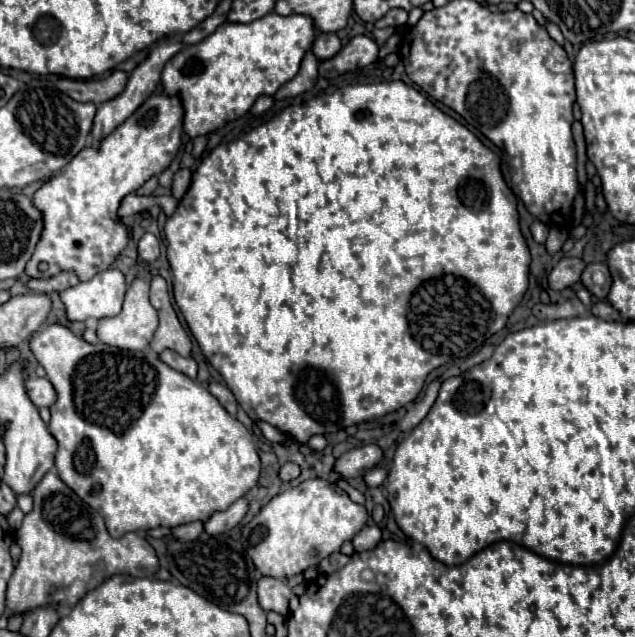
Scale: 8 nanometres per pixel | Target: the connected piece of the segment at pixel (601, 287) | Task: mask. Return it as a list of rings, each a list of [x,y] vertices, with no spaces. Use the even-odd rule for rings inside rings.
[[[590,263],[586,271],[582,273],[582,285],[596,297],[596,299],[606,299],[610,293],[612,277],[610,269],[606,263]]]

